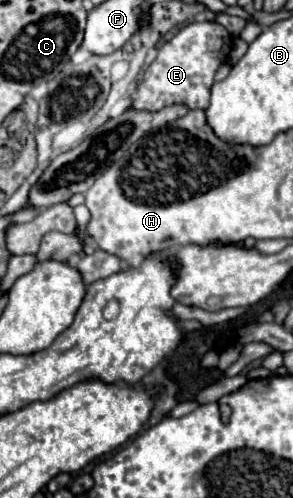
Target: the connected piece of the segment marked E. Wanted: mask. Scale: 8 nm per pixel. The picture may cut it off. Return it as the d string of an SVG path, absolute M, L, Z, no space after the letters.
M190 23L182 27L170 41L166 41L156 59L144 73L144 79L138 83L130 109L136 111L160 111L170 105L186 105L188 109L206 109L210 101L210 87L214 83L216 69L226 61L230 53L232 37L228 31L214 23Z

